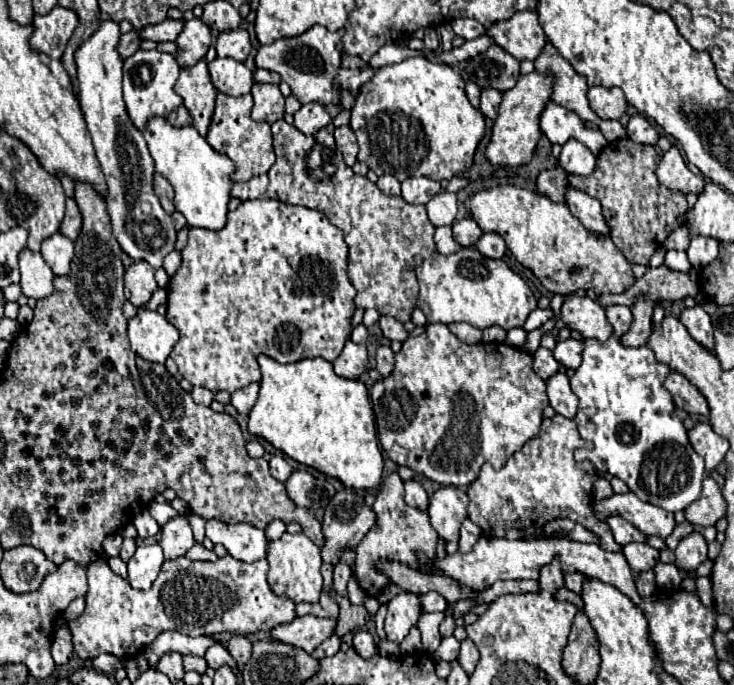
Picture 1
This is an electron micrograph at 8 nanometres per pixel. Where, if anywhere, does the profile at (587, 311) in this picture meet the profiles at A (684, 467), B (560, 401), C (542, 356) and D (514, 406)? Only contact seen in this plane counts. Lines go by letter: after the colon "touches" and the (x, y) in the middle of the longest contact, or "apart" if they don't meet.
A: touches (598, 339)
B: apart
C: apart
D: apart

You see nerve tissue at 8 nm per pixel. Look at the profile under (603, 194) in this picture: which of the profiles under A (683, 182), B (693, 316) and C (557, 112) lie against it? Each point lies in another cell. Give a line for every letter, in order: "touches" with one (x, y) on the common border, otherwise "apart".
A: touches (662, 183)
B: apart
C: touches (602, 149)

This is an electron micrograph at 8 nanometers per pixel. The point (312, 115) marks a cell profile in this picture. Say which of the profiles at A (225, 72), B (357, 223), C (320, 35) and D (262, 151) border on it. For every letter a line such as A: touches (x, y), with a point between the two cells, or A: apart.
A: apart
B: touches (303, 132)
C: touches (314, 102)
D: apart

